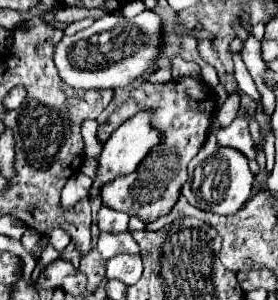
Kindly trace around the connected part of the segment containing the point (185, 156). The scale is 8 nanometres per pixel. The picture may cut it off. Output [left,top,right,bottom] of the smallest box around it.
[97,77,217,223]

